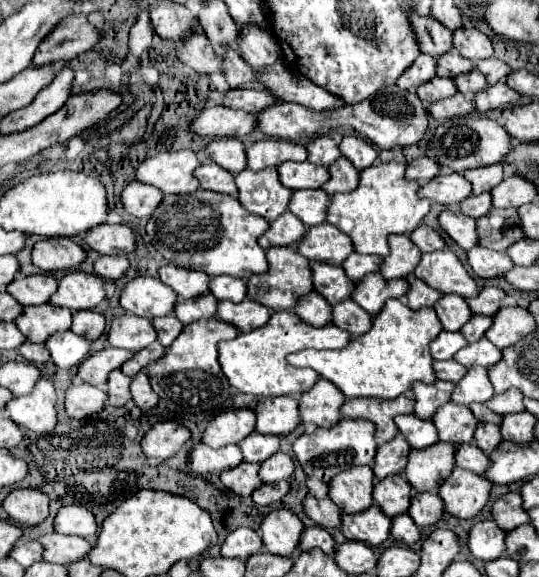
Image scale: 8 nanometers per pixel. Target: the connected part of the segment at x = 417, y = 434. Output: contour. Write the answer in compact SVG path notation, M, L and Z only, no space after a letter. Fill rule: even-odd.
M398 415L398 419L394 419L394 423L398 423L400 433L406 435L406 439L410 441L410 445L414 449L424 449L424 447L430 447L440 441L434 423L424 421L418 415Z

